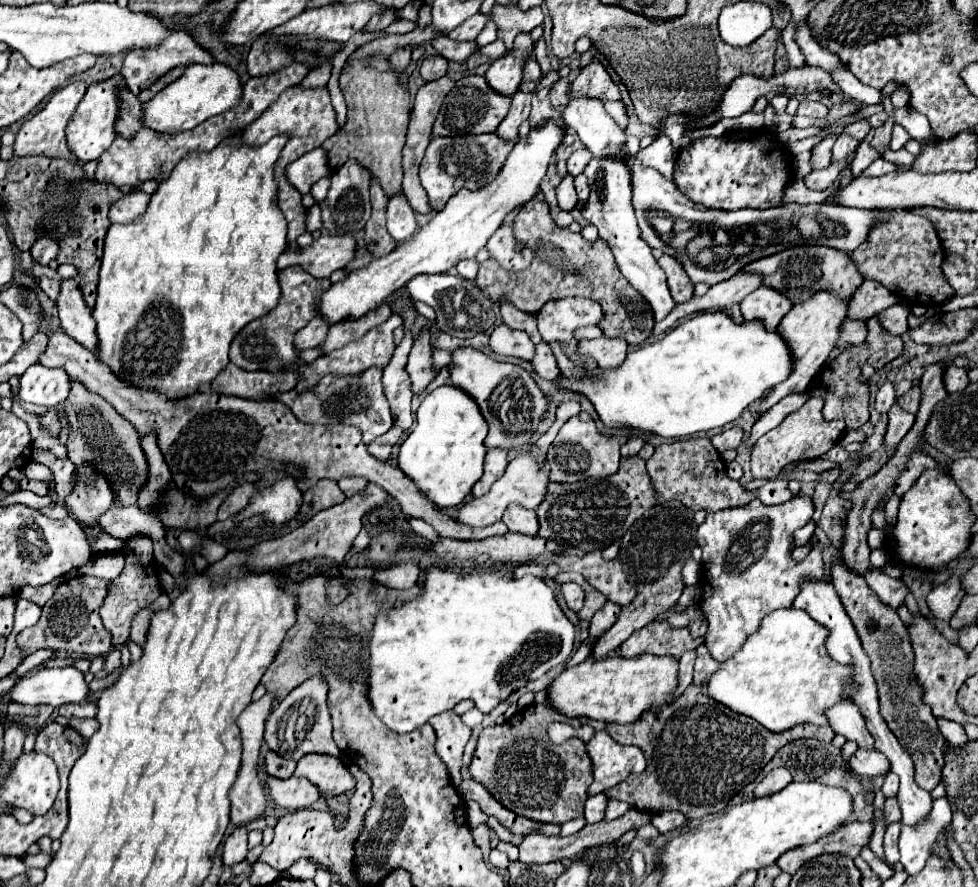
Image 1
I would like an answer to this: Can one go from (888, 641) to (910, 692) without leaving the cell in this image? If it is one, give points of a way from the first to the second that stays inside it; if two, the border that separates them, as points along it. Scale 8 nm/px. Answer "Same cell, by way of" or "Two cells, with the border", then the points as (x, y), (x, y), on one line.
Same cell, by way of (891, 662)

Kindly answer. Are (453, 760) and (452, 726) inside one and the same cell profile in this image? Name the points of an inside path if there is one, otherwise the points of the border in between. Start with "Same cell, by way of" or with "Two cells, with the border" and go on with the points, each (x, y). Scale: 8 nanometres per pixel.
Same cell, by way of (457, 742)

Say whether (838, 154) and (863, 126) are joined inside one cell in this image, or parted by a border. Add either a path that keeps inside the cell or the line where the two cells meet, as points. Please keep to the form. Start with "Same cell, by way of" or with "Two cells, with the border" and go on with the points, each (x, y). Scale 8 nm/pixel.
Two cells, with the border (844, 133), (849, 133), (851, 136), (853, 136), (853, 138), (856, 138), (859, 144)

